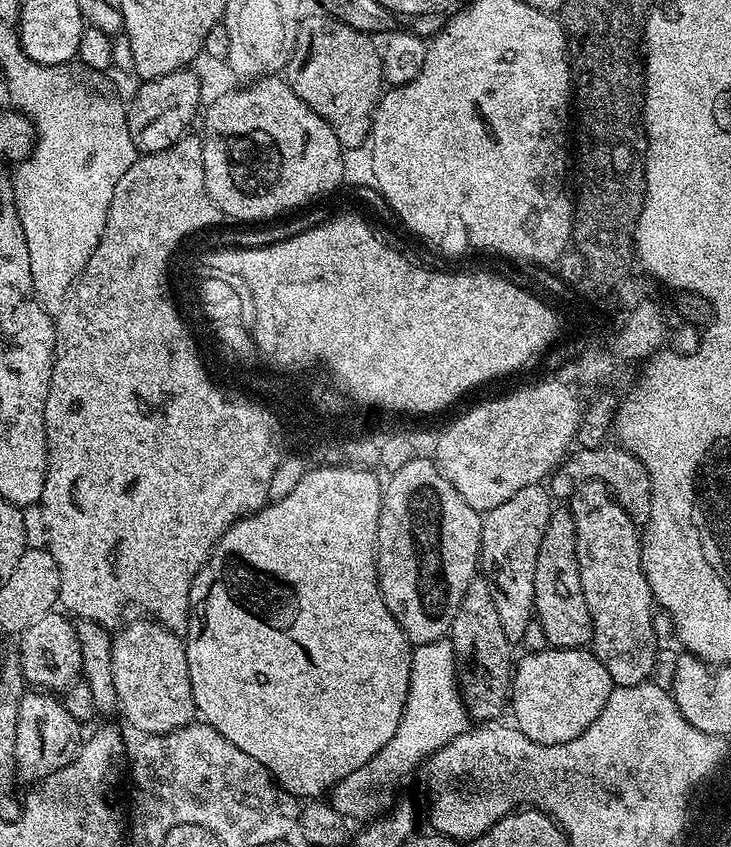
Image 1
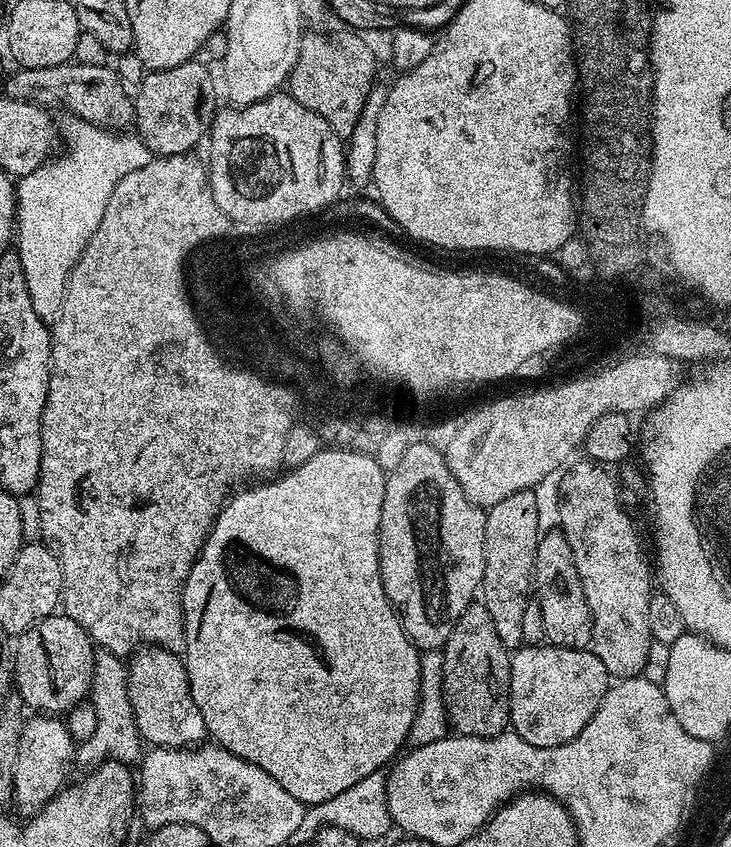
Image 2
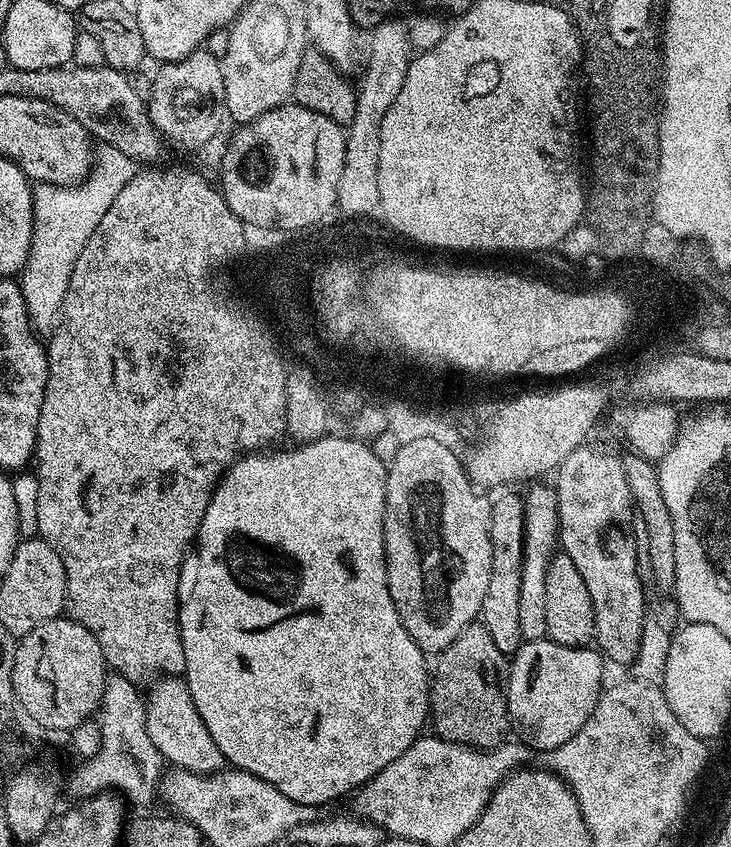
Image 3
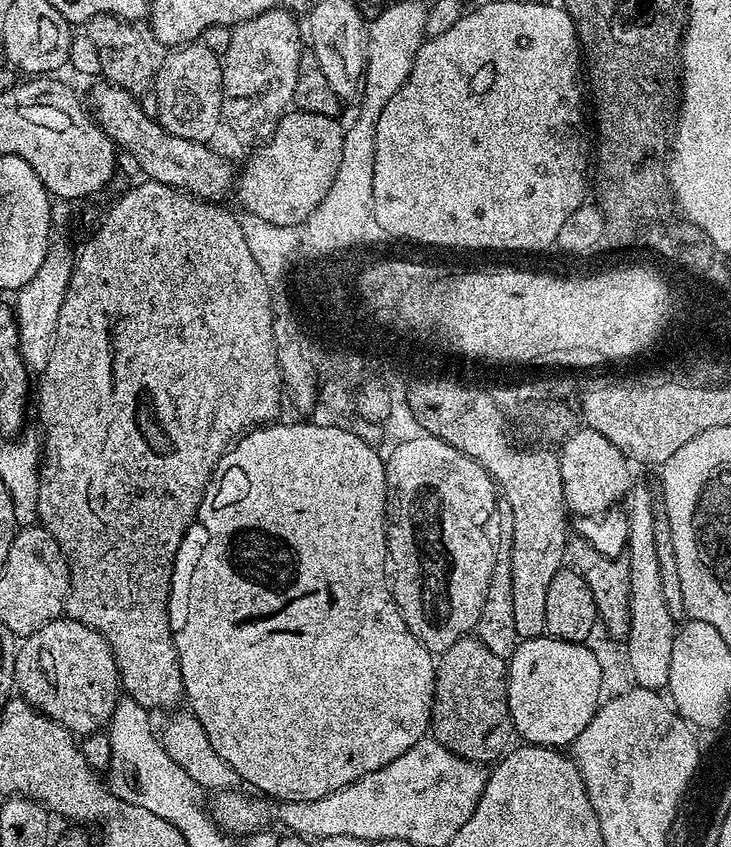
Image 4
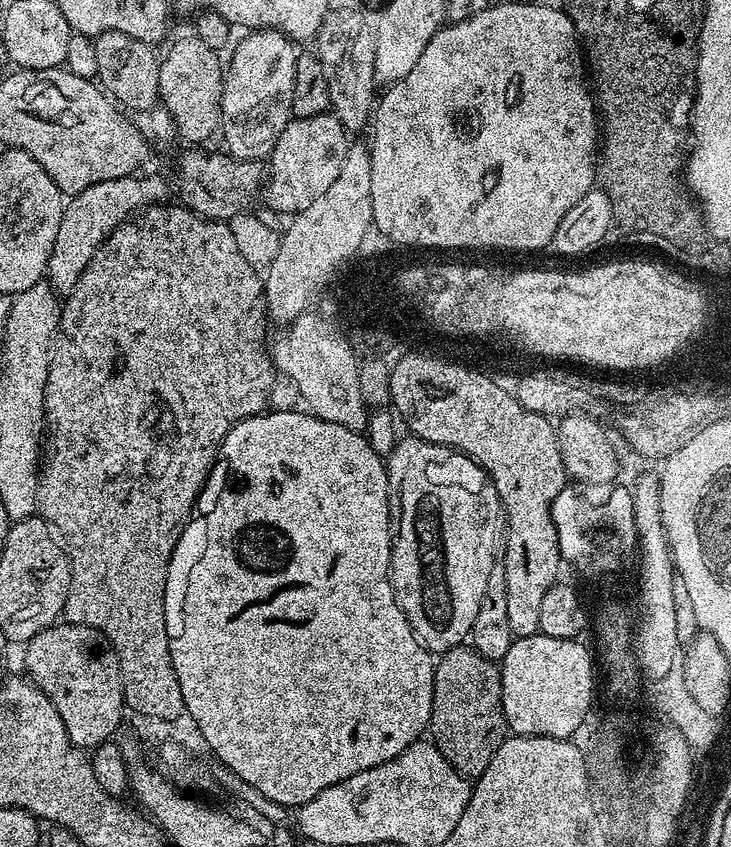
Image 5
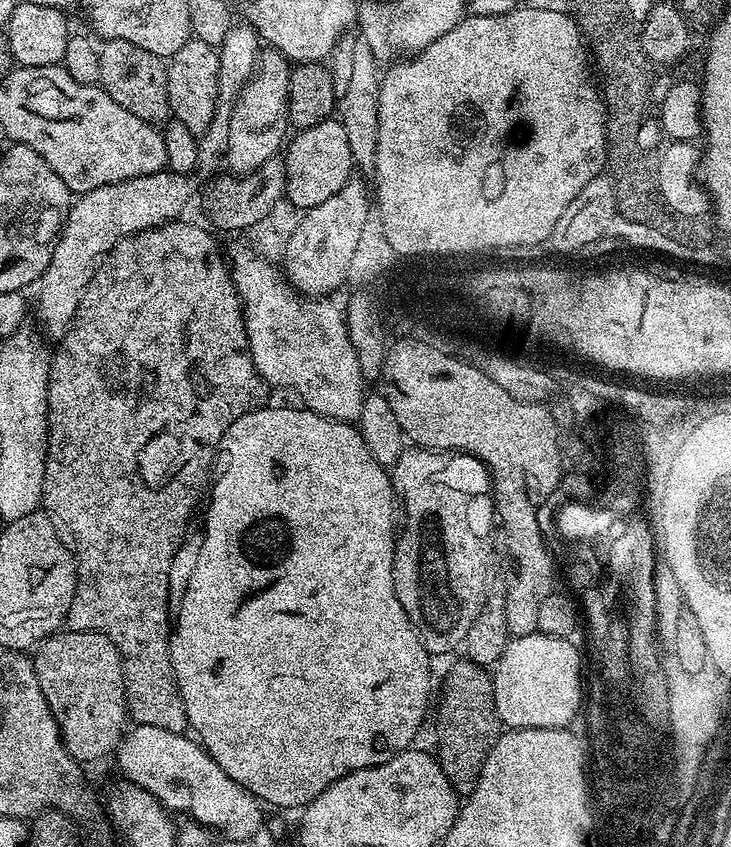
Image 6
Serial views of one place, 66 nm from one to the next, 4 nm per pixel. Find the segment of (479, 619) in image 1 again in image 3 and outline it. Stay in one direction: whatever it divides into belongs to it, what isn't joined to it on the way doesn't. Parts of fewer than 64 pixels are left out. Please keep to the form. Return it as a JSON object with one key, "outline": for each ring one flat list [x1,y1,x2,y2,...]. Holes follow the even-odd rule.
{"outline":[[473,622,446,646,434,660,434,675,430,680,430,728,435,735,446,742,461,744,467,748,495,750,505,743,507,732,510,732,508,715,508,669,509,657,494,646,494,638,490,638,490,630,486,630,483,622]]}

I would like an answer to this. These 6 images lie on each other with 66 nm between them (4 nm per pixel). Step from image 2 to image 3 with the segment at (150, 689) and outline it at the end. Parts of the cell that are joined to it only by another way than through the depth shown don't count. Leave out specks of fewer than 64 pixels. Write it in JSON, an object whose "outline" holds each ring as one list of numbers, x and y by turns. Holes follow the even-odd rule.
{"outline":[[164,676,157,679,149,690,145,697,147,736,165,761,192,773,221,771,226,764,225,758,206,729,202,716,198,714,187,684,177,677]]}

